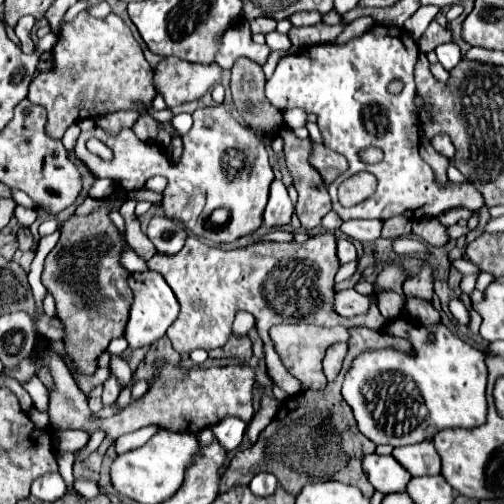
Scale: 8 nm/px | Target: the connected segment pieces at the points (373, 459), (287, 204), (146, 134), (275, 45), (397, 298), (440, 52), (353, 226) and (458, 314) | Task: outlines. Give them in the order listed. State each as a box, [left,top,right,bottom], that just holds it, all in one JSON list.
[[362,454,410,494],[264,178,292,228],[132,112,160,142],[266,30,292,50],[380,292,404,320],[434,42,462,70],[340,220,382,242],[448,300,470,326]]

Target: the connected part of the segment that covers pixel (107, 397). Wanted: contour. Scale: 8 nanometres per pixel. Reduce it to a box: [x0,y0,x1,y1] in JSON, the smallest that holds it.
[102,372,122,406]

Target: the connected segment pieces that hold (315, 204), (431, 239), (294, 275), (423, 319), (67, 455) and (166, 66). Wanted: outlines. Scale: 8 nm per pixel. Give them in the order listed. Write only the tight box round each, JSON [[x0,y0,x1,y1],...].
[[274,128,332,230],[412,218,450,246],[146,232,342,394],[406,296,440,326],[57,452,79,494],[154,56,220,108]]

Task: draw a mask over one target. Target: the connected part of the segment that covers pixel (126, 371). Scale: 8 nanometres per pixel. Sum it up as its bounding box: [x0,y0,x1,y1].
[110,354,132,386]

